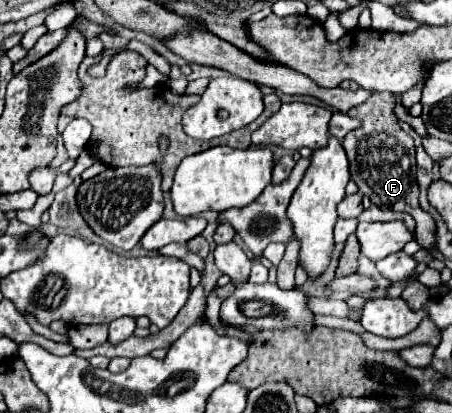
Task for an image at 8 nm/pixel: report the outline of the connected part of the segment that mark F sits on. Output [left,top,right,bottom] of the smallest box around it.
[343,92,436,248]

